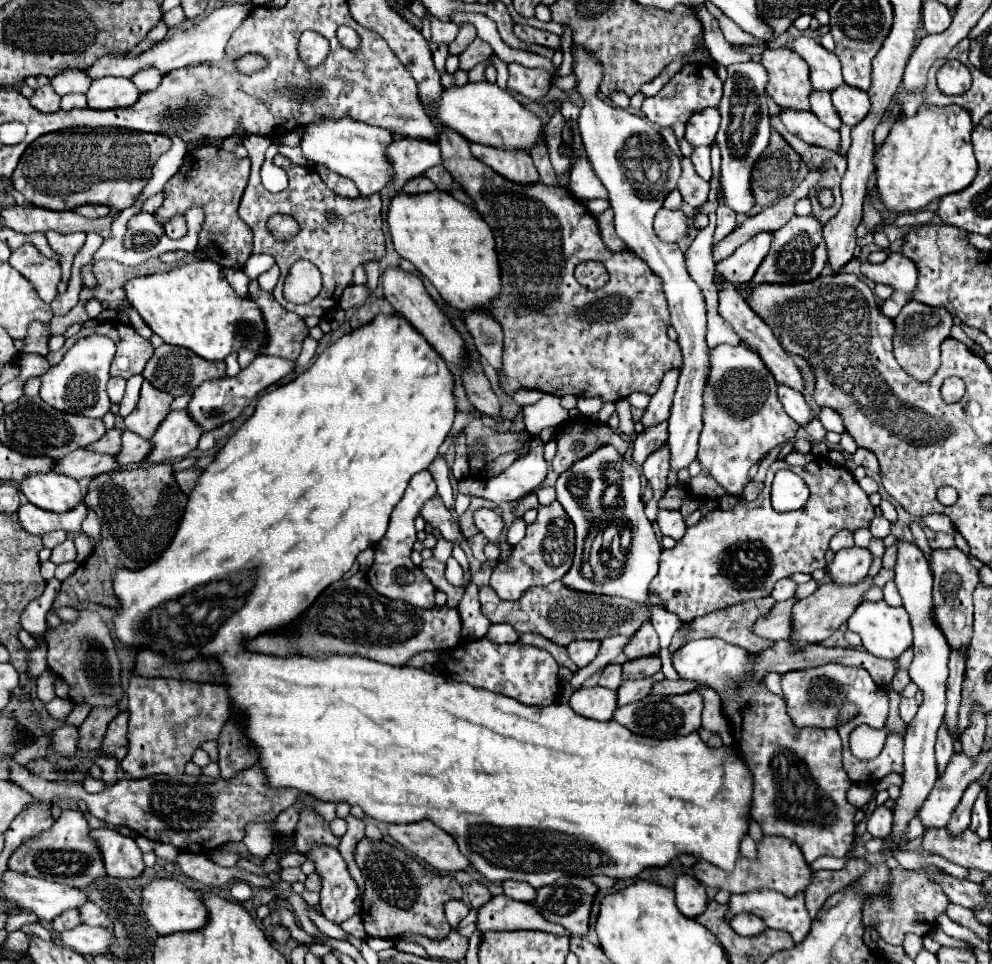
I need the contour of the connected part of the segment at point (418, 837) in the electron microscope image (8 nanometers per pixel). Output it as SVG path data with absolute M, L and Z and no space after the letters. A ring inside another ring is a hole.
M429 820L417 824L389 824L387 832L395 842L441 872L455 872L469 866L469 860L459 852L457 842Z

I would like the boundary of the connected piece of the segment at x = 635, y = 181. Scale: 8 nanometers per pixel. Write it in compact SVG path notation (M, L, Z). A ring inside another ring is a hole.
M579 44L571 46L573 54L573 76L577 78L575 90L583 98L583 108L577 118L579 134L583 140L583 148L587 158L609 192L611 208L615 212L615 230L619 238L627 244L631 252L635 252L641 260L649 264L649 268L663 280L665 298L669 302L671 326L677 330L679 346L683 352L683 368L679 376L679 386L675 390L671 416L669 416L669 450L671 450L671 468L679 472L687 468L691 460L697 456L697 440L701 432L701 416L703 416L703 390L705 380L709 378L709 346L705 344L705 298L697 282L689 276L685 266L685 256L677 244L661 242L653 232L653 218L657 210L663 206L665 196L677 186L681 164L675 152L667 146L659 128L643 120L637 114L631 114L623 108L613 108L601 102L599 82L603 78L603 68L593 52L581 48Z

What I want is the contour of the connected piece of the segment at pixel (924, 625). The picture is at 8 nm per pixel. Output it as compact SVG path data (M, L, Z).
M897 540L897 564L895 564L895 584L901 592L903 598L903 608L911 616L911 626L913 626L913 662L909 666L909 674L913 682L919 686L923 692L923 701L919 706L915 720L907 726L905 734L905 772L903 772L903 784L901 784L901 794L895 800L893 808L893 834L885 838L885 848L881 854L893 854L895 848L905 846L905 832L913 816L917 816L921 804L927 800L935 780L937 780L937 768L935 768L935 736L937 730L943 722L945 714L945 682L947 682L947 662L949 662L949 646L941 630L933 622L933 602L931 602L931 588L933 588L933 576L929 570L929 564L919 550L915 542Z

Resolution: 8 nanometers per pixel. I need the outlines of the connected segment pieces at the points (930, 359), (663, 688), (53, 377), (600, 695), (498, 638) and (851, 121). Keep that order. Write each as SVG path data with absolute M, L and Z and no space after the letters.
M911 300L901 308L899 316L893 322L897 328L893 338L893 352L897 362L917 382L929 382L939 368L939 346L945 338L949 338L953 316L945 308L933 308Z
M661 680L661 684L657 684L657 688L653 688L651 694L685 694L685 692L693 692L697 688L695 682L691 680Z
M91 334L75 342L63 356L63 360L49 368L41 376L41 390L39 396L45 404L69 412L75 416L87 418L103 418L105 412L111 408L111 400L107 396L107 380L109 380L109 364L115 356L115 344L107 336Z
M591 686L591 688L579 688L573 692L569 700L571 708L593 720L611 720L613 712L617 708L617 692L603 688L603 686Z
M491 624L487 630L487 638L493 640L495 644L505 644L505 642L517 642L519 634L509 624Z
M847 84L837 88L837 92L831 92L831 100L833 100L833 106L837 108L843 124L847 124L847 126L855 126L869 112L867 92L861 92L857 88L847 88Z

